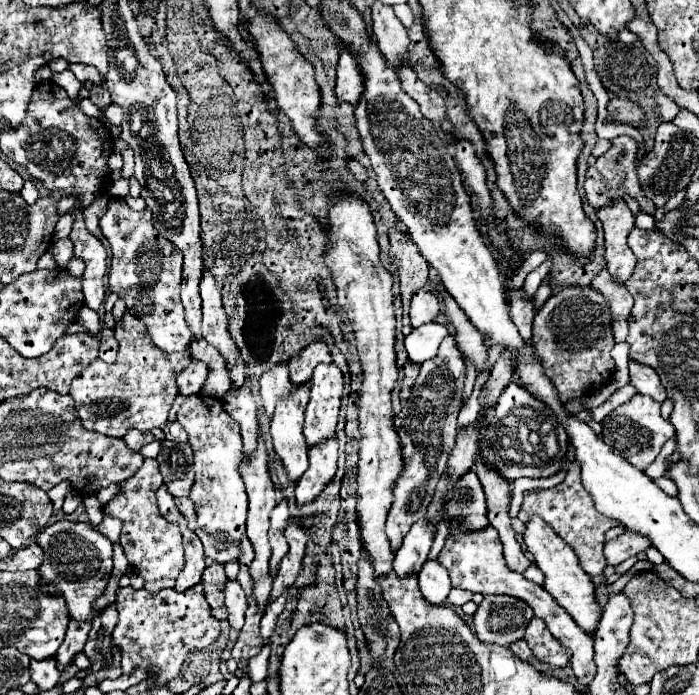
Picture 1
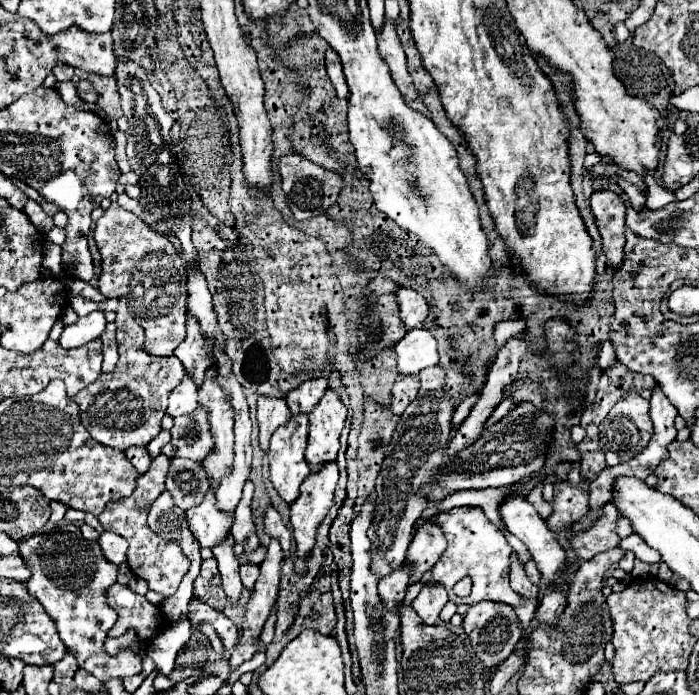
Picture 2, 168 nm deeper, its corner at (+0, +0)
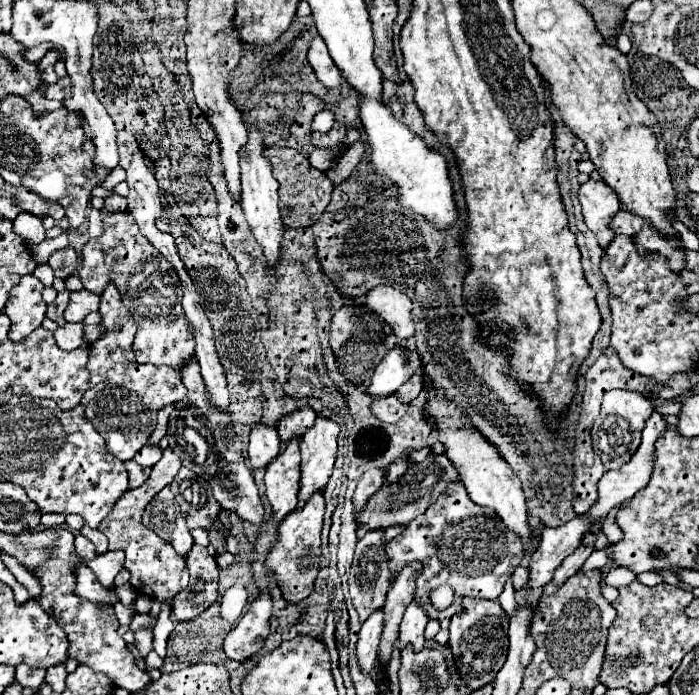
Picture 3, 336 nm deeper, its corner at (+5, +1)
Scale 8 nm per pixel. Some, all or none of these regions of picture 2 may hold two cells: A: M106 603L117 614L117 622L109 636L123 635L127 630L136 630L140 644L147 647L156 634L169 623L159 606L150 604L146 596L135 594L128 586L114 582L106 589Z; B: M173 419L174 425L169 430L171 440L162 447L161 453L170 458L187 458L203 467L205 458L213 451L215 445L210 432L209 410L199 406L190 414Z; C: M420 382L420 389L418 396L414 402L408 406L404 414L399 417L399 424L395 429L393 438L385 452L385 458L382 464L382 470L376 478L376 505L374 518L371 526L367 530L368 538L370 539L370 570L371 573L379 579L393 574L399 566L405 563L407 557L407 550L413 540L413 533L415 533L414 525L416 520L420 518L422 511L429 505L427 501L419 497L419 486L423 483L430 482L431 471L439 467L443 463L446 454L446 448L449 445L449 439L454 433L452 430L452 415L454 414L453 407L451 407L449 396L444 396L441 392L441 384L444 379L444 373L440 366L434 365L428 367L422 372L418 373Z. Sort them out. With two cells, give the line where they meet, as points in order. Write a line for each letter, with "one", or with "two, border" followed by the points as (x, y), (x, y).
A: one
B: one
C: one

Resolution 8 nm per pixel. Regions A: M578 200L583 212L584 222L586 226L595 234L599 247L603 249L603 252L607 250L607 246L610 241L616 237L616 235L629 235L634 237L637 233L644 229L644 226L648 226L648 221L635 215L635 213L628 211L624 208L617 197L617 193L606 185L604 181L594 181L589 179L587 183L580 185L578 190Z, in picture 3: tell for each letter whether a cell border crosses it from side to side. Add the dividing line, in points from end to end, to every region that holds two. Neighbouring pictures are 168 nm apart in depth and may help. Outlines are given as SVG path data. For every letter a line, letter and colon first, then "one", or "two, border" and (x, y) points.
A: two, border (622, 206), (609, 223), (610, 228), (616, 234)

